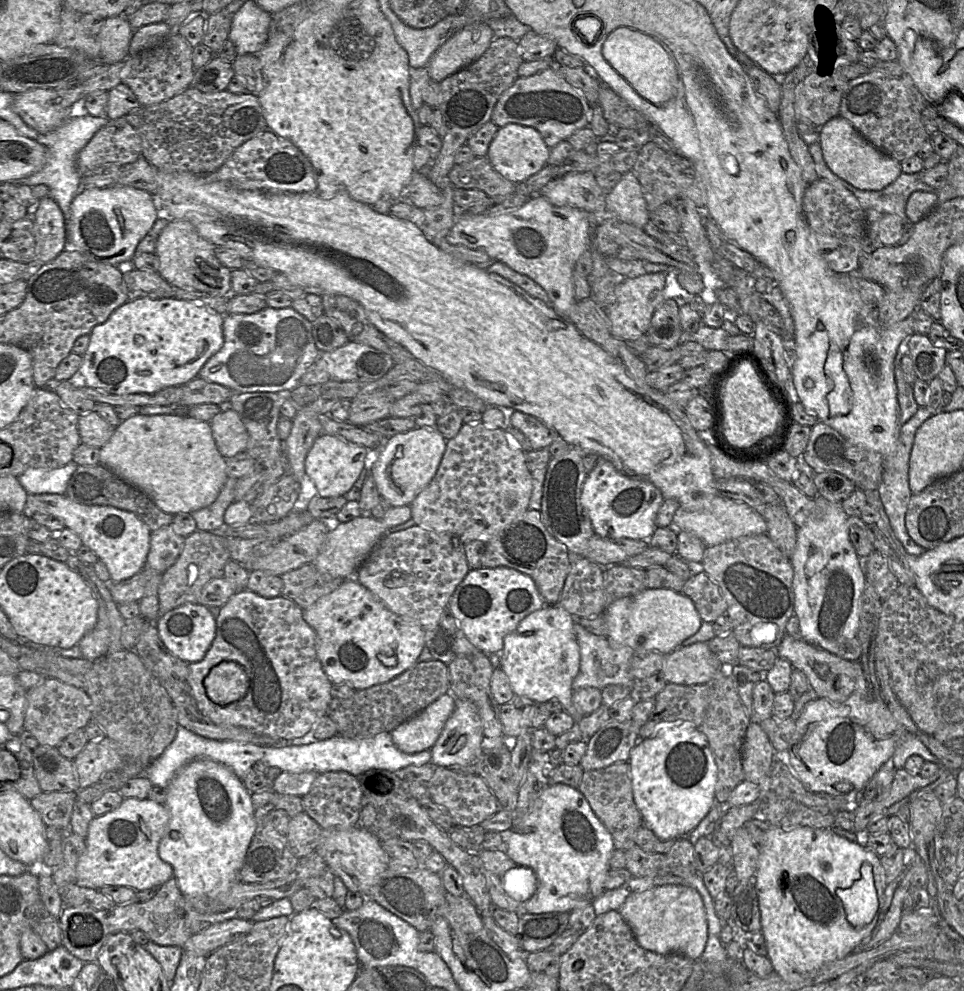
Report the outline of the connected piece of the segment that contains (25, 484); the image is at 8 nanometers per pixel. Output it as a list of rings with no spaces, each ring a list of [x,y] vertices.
[[[70,461],[60,468],[28,469],[18,476],[17,479],[28,495],[64,495],[69,480],[77,468],[78,465],[74,461]]]

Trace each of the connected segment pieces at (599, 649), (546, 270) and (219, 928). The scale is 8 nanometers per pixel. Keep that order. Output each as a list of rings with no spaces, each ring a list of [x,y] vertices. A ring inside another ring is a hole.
[[[574,623],[574,632],[580,649],[580,669],[572,682],[573,691],[594,687],[602,690],[608,685],[634,686],[636,680],[630,675],[630,660],[634,650],[628,646],[613,648],[604,636],[588,632],[581,625]]]
[[[543,195],[532,197],[522,207],[496,215],[472,215],[461,213],[452,226],[447,238],[450,244],[464,246],[486,253],[491,259],[502,262],[518,273],[538,283],[548,294],[552,308],[561,316],[578,301],[575,298],[572,275],[578,258],[588,250],[593,251],[591,229],[597,225],[596,218],[573,206],[555,206]]]
[[[231,918],[192,935],[182,946],[184,952],[210,955],[218,948],[250,932],[255,922]]]

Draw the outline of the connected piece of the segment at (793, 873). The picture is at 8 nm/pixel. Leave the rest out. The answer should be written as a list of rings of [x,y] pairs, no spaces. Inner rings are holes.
[[[770,826],[763,838],[763,845],[759,847],[755,887],[760,908],[761,932],[765,938],[767,957],[772,964],[773,971],[780,975],[807,974],[853,953],[859,944],[870,936],[878,922],[880,913],[883,912],[886,885],[885,872],[880,863],[880,856],[860,843],[852,842],[835,834],[831,828],[798,827],[784,830],[777,826]]]

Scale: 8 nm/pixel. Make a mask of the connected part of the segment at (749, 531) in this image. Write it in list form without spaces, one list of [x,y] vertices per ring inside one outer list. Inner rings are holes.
[[[716,495],[707,506],[697,512],[679,508],[675,512],[669,528],[675,528],[677,531],[687,531],[696,535],[706,547],[767,532],[766,521],[761,514],[743,502],[737,502],[721,495]]]

